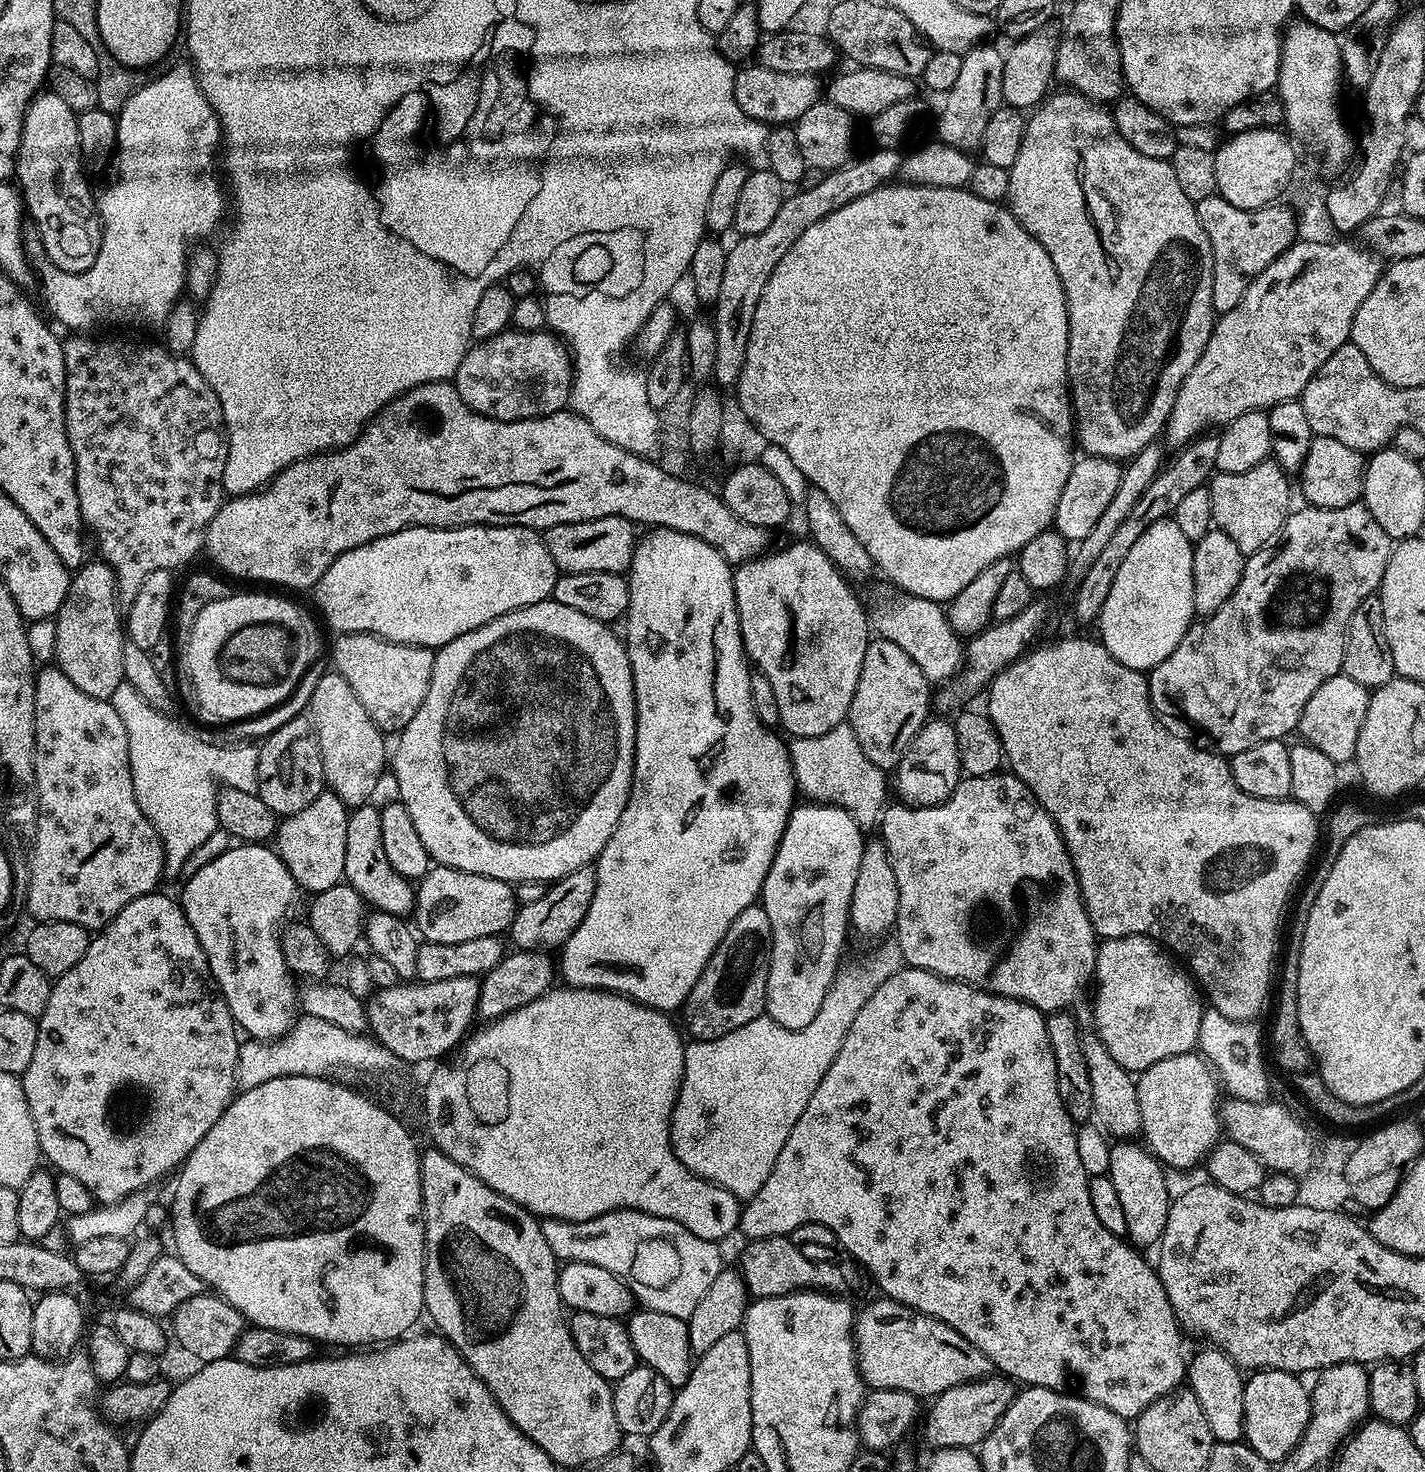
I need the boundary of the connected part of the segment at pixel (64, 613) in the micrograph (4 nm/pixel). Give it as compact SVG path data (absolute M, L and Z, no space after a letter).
M99 558L89 559L80 568L75 569L74 575L68 581L68 593L66 598L62 602L60 611L56 613L54 617L57 630L57 646L56 655L54 659L55 667L62 670L62 674L66 674L66 678L70 678L70 682L74 682L74 686L78 686L78 690L82 690L82 694L90 694L90 698L98 698L99 700L111 701L114 690L118 690L118 686L125 683L125 678L123 674L123 644L126 639L126 628L122 623L122 609L120 607L120 601L118 599L118 593L116 590L116 572L110 565L104 563L103 560Z

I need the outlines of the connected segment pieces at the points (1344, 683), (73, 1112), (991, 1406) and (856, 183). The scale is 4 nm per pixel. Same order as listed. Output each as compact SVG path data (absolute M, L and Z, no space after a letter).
M1343 674L1322 682L1322 686L1314 690L1310 702L1306 702L1306 710L1302 710L1299 739L1322 750L1322 754L1326 754L1326 758L1330 758L1338 766L1344 766L1347 760L1349 763L1356 755L1362 722L1366 722L1369 695L1369 689Z
M164 890L134 898L130 906L122 906L120 913L89 939L86 954L82 954L78 966L73 966L71 970L66 970L66 974L55 977L50 990L50 1002L46 1002L46 1010L38 1018L36 1029L38 1046L34 1046L34 1058L30 1058L30 1066L26 1066L22 1073L22 1083L30 1114L34 1118L43 1159L49 1160L57 1173L78 1178L78 1182L82 1182L82 1186L90 1190L93 1201L101 1205L117 1204L130 1194L153 1187L157 1183L155 1180L162 1179L167 1172L175 1173L192 1153L194 1146L198 1146L198 1142L206 1138L206 1130L210 1130L210 1126L214 1126L214 1122L222 1118L238 1092L236 1067L238 1050L242 1043L241 1037L236 1037L238 1025L212 977L208 959L198 942L198 934L194 934L183 908L180 907L179 899L172 897L171 900Z
M1000 1374L986 1376L983 1380L971 1380L940 1393L931 1401L932 1409L929 1410L928 1417L926 1412L922 1420L924 1440L929 1444L929 1449L975 1449L988 1437L990 1430L994 1430L998 1418L1002 1418L1010 1406L1013 1395L1013 1381Z
M876 148L869 156L861 160L849 159L840 168L823 173L817 184L804 188L801 192L785 195L782 206L778 206L778 214L770 221L766 230L758 234L740 236L733 248L727 249L726 270L722 270L722 290L718 290L718 298L714 305L714 366L712 376L721 389L731 389L742 374L742 366L746 362L746 346L750 342L750 326L754 322L754 310L758 310L758 298L762 298L762 290L766 290L766 282L770 282L770 274L774 274L774 266L782 262L786 250L826 216L834 210L846 206L846 202L854 202L854 198L862 198L862 194L870 194L875 188L889 183L899 173L902 152L899 148Z

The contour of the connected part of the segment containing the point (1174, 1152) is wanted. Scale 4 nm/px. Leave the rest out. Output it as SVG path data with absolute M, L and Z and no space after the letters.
M1193 1050L1154 1062L1135 1081L1142 1110L1140 1130L1148 1151L1169 1169L1203 1165L1222 1136L1222 1085L1216 1069Z

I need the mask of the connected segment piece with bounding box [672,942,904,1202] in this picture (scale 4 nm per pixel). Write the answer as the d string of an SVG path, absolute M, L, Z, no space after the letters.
M888 942L874 949L864 965L849 972L837 971L836 981L826 998L822 998L822 1010L818 1010L814 1022L802 1026L802 1030L786 1030L786 1026L778 1026L778 1022L765 1014L754 1018L754 1022L746 1022L746 1026L738 1026L738 1030L730 1030L730 1034L722 1034L717 1040L693 1039L684 1049L684 1076L672 1111L672 1149L682 1166L734 1194L741 1202L754 1198L754 1194L762 1190L762 1182L770 1178L770 1170L774 1170L774 1162L778 1162L778 1154L782 1154L794 1122L802 1118L802 1110L806 1110L810 1098L814 1098L814 1090L818 1090L818 1082L822 1082L826 1070L830 1070L830 1062L838 1058L850 1022L858 1018L858 1010L866 1006L866 998L903 964L904 955L899 946Z

